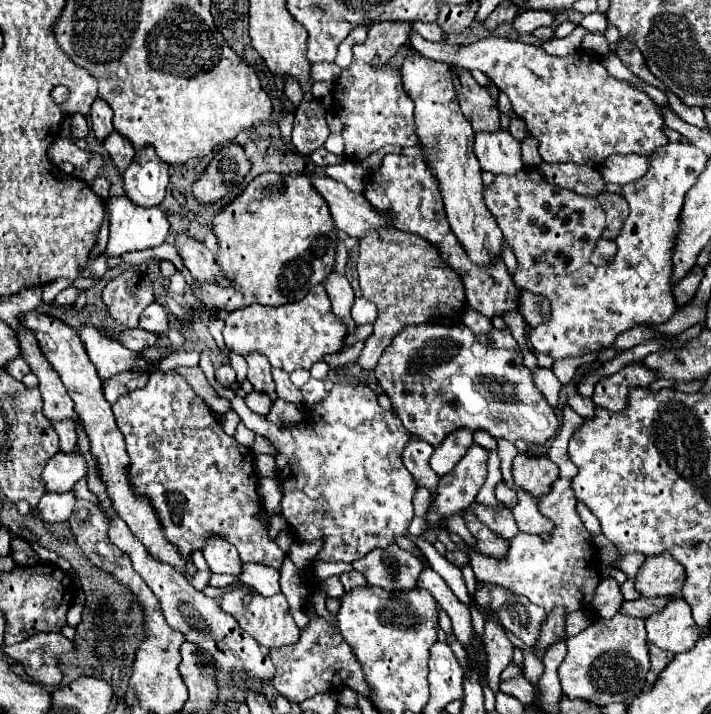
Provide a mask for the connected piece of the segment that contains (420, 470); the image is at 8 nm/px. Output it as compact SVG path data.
M412 439L404 447L402 461L418 485L436 493L436 485L438 485L440 477L432 471L430 463L428 463L430 455L432 455L432 445L428 445L426 441L420 441L420 439Z

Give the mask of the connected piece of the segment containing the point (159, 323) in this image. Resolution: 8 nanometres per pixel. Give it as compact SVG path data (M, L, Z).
M152 303L144 309L144 313L140 315L140 329L144 331L150 331L150 333L166 333L168 331L168 313L164 311L162 305L158 303Z

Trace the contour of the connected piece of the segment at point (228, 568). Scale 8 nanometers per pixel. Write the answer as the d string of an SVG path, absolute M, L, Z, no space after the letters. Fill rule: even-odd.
M216 535L212 539L208 539L202 553L204 553L204 559L212 573L238 575L242 571L242 561L236 553L236 547Z

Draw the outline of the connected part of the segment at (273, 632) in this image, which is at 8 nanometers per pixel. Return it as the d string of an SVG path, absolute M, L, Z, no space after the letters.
M234 587L232 591L226 591L220 597L220 607L224 609L224 613L232 615L238 621L238 625L248 635L252 635L260 645L264 645L268 649L274 649L274 647L286 647L286 645L292 645L292 643L298 641L300 629L296 627L292 615L288 615L290 613L290 607L288 607L288 601L286 601L286 597L282 593L272 595L272 597L254 595L248 605L244 605L242 599L244 599L244 593L240 593L240 589Z

